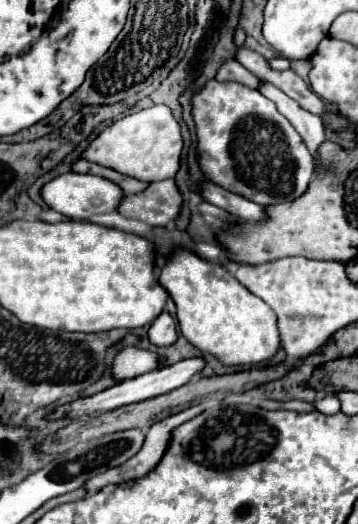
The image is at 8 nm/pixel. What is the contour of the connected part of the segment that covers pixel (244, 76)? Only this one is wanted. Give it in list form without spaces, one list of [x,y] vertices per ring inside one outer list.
[[[230,59],[228,63],[222,63],[222,67],[216,73],[218,81],[238,81],[246,87],[256,89],[256,75],[250,73],[246,67],[242,67],[236,59]]]

